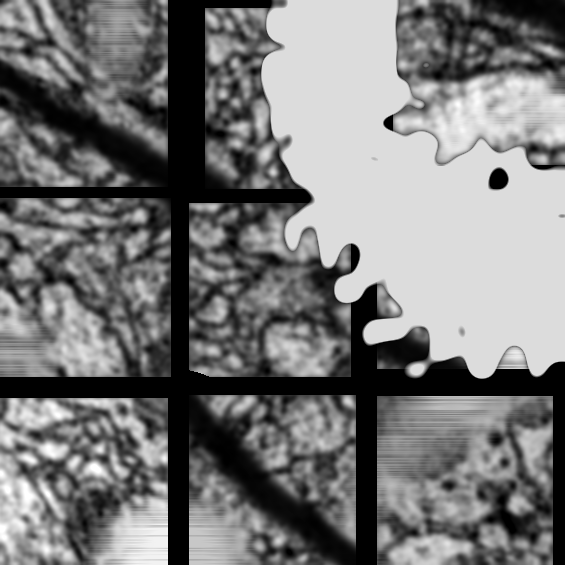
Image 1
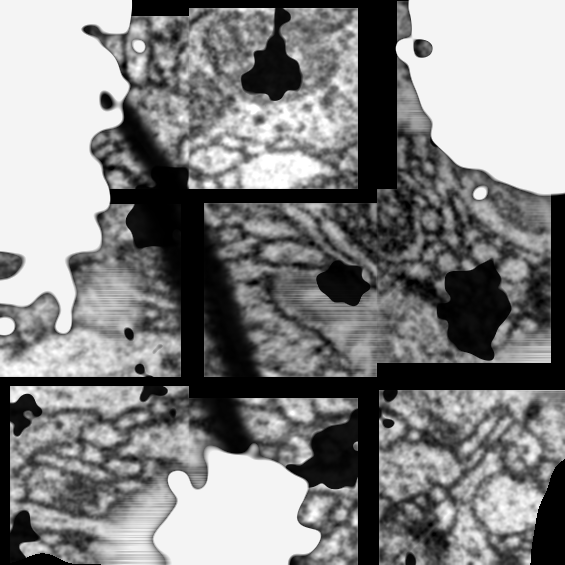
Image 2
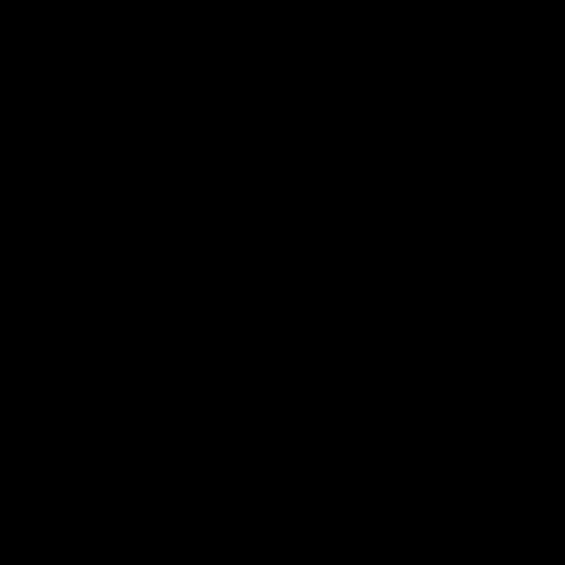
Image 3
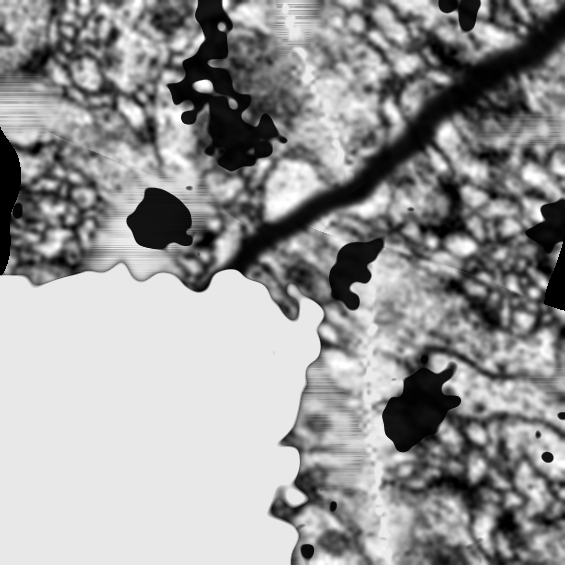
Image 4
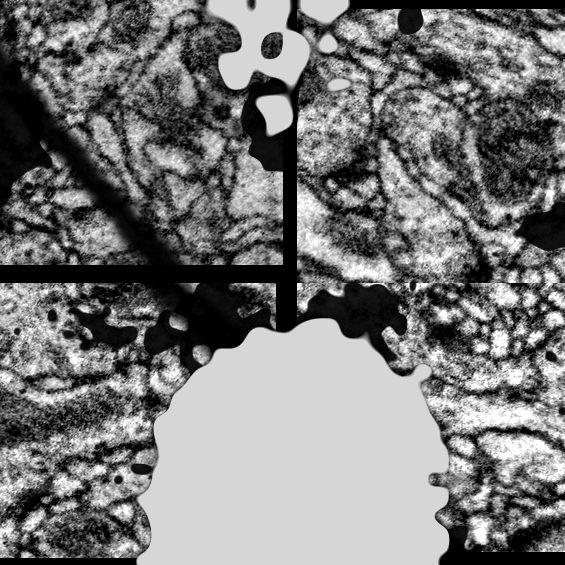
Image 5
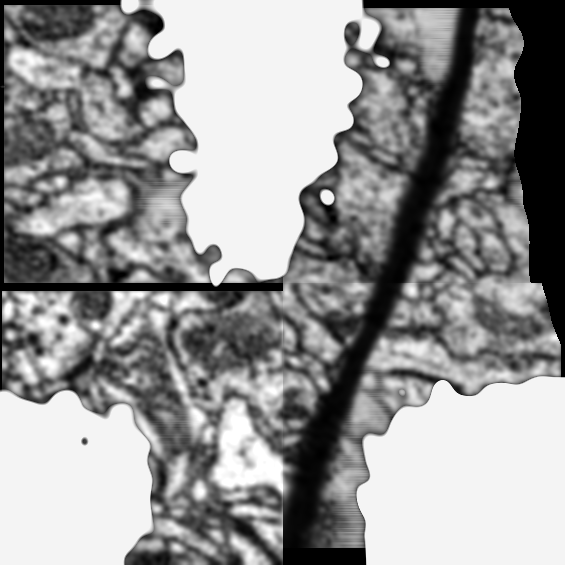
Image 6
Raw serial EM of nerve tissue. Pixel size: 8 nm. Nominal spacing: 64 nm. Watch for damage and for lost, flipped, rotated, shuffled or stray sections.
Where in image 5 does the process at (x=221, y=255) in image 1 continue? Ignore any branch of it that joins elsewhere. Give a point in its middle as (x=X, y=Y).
(x=125, y=512)

